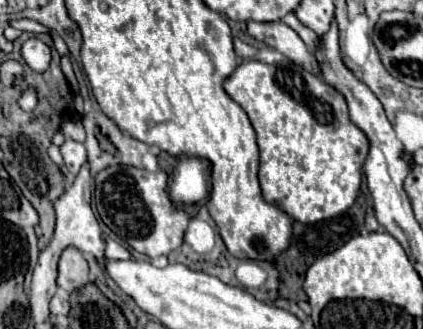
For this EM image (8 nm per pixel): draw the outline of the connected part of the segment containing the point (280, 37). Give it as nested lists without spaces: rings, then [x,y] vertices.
[[[248,21],[248,35],[252,35],[256,41],[262,41],[264,45],[276,49],[278,53],[296,61],[298,65],[310,65],[314,75],[318,75],[318,77],[322,75],[316,55],[306,47],[306,43],[300,39],[300,35],[294,29],[290,29],[286,23],[282,23],[282,21],[274,21],[274,23]]]

